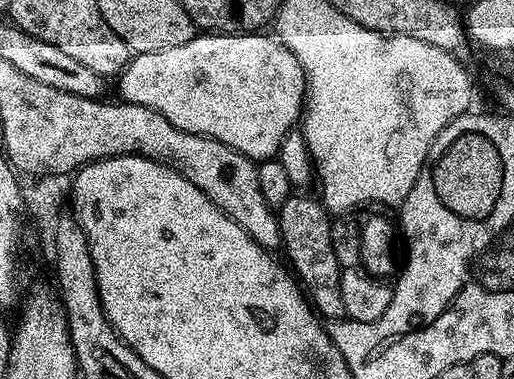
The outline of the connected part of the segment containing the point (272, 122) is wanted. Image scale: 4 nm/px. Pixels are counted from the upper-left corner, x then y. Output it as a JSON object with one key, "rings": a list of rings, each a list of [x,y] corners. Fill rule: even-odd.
{"rings":[[[268,32],[242,34],[197,33],[186,44],[136,54],[118,76],[119,97],[130,104],[142,104],[162,112],[174,128],[201,134],[234,148],[253,160],[272,160],[279,155],[284,135],[301,121],[306,105],[308,81],[298,56]]]}

